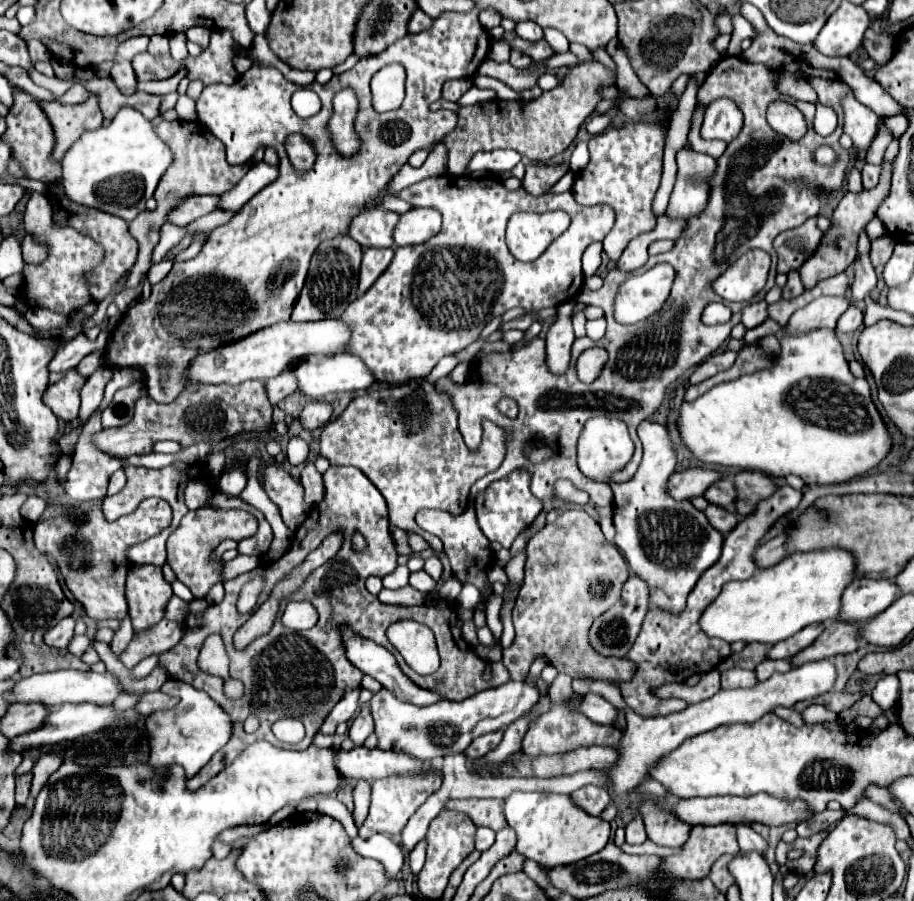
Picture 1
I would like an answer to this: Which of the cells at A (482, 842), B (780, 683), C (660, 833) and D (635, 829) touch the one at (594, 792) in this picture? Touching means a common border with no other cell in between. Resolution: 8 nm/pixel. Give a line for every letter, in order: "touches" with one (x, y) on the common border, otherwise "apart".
A: apart
B: touches (609, 789)
C: apart
D: apart

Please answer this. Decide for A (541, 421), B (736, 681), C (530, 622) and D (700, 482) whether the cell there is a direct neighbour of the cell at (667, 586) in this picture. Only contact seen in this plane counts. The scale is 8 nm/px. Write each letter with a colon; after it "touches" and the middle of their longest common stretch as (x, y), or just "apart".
A: touches (637, 427)
B: apart
C: touches (623, 556)
D: touches (671, 495)

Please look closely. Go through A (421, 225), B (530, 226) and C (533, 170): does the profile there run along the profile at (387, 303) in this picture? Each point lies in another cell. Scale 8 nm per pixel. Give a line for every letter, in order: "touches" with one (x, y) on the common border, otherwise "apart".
A: touches (433, 235)
B: touches (538, 213)
C: touches (532, 195)

